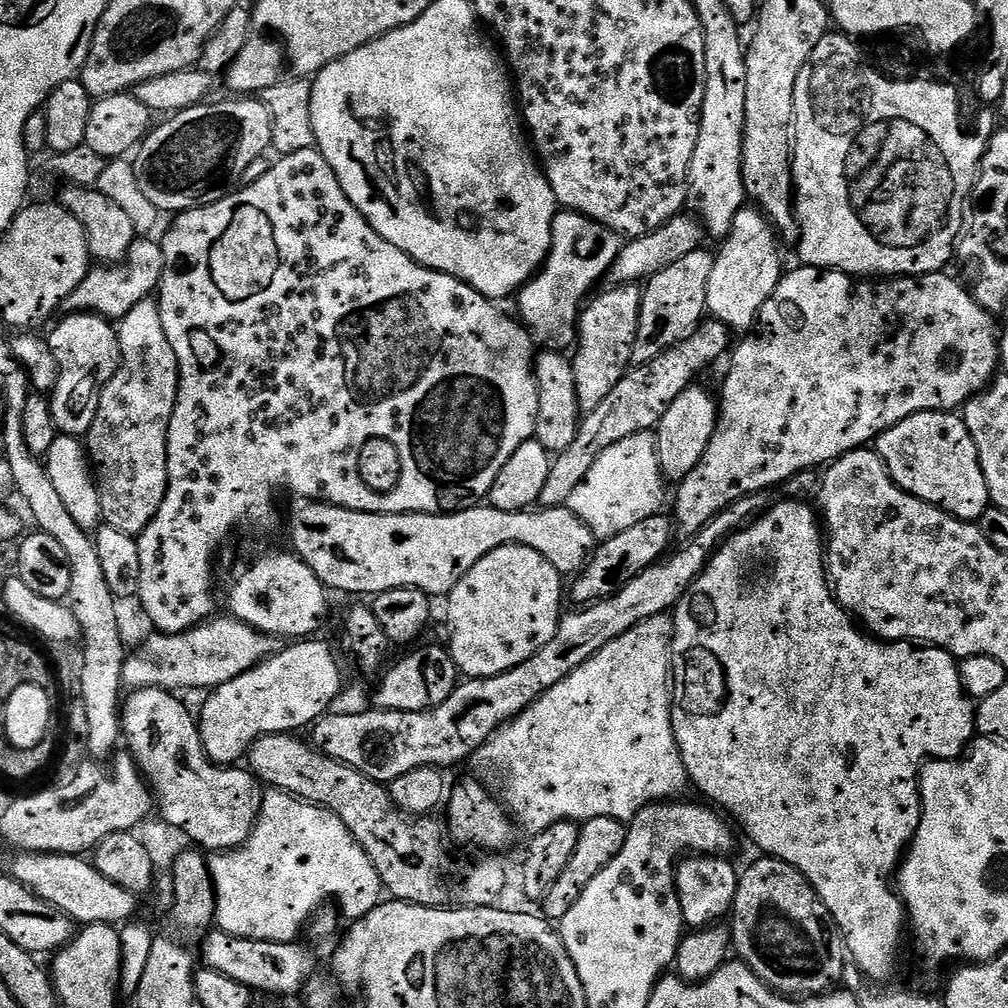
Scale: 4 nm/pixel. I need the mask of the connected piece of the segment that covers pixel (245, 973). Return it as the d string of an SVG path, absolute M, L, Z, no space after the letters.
M219 930L209 931L201 940L204 941L200 944L200 952L198 948L198 956L203 967L218 974L226 974L226 978L234 978L234 982L257 993L269 992L272 996L303 993L304 985L313 979L315 973L312 971L316 968L316 960L312 957L311 950L303 948L300 942L279 944L265 940L251 940L238 938L234 934L226 934Z

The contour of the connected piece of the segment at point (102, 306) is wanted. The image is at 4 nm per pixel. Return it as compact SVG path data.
M138 238L126 250L126 258L119 264L89 267L86 278L69 293L66 308L72 314L102 316L109 322L119 322L138 302L149 299L159 289L162 278L164 255L157 241L152 238Z

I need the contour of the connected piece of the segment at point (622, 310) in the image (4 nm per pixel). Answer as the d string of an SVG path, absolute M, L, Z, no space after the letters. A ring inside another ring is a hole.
M639 283L616 284L611 287L601 296L593 295L583 305L578 331L575 333L576 353L570 356L574 366L574 390L578 390L578 406L584 414L598 409L613 393L614 386L622 382L632 364L644 294Z

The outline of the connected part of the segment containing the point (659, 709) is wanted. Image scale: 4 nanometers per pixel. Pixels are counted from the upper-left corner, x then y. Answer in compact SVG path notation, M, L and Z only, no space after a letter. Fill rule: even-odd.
M665 614L646 618L646 622L626 630L626 634L622 634L622 638L614 638L614 642L610 642L610 646L602 646L602 650L598 650L598 654L594 654L594 658L590 658L590 662L582 662L582 666L578 666L578 670L574 670L574 674L566 674L566 678L562 678L562 682L558 682L558 686L550 686L550 690L546 690L546 694L542 694L542 698L535 700L526 711L518 714L509 724L505 724L504 727L497 730L470 757L470 764L473 764L481 772L481 774L479 773L481 777L493 776L500 783L500 788L504 791L502 803L507 808L508 815L512 817L515 827L519 831L521 828L522 831L528 832L529 837L538 835L542 830L550 830L550 826L563 820L583 822L594 818L614 818L630 822L646 805L679 797L676 795L684 787L687 789L690 784L688 771L682 762L682 754L678 750L678 742L674 738L672 729L671 679L672 617Z

